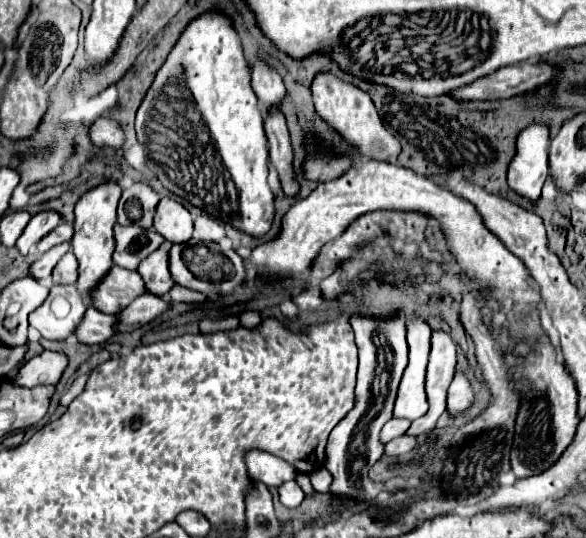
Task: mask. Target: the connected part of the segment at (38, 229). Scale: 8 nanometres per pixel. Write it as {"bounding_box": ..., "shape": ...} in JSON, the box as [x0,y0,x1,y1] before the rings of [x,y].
{"bounding_box":[17,210,61,256],"shape":[[[49,210],[49,212],[39,212],[31,218],[31,222],[27,224],[27,228],[23,230],[23,234],[19,236],[17,240],[17,248],[23,256],[29,254],[29,250],[43,238],[47,236],[53,228],[57,228],[61,224],[61,214],[55,212],[55,210]]]}

